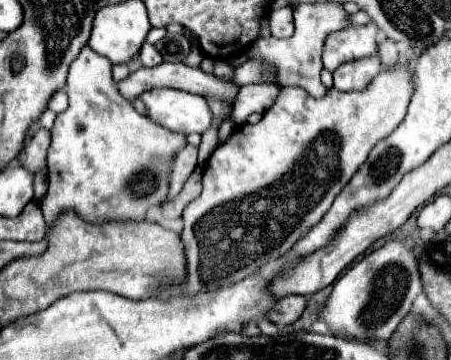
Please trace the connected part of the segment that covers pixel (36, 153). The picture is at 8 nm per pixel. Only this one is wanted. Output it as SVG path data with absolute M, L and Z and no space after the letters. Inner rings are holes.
M41 127L41 129L33 135L33 139L26 144L22 153L20 153L18 159L31 173L35 173L39 167L45 165L49 141L51 141L49 129L43 129L43 127Z

